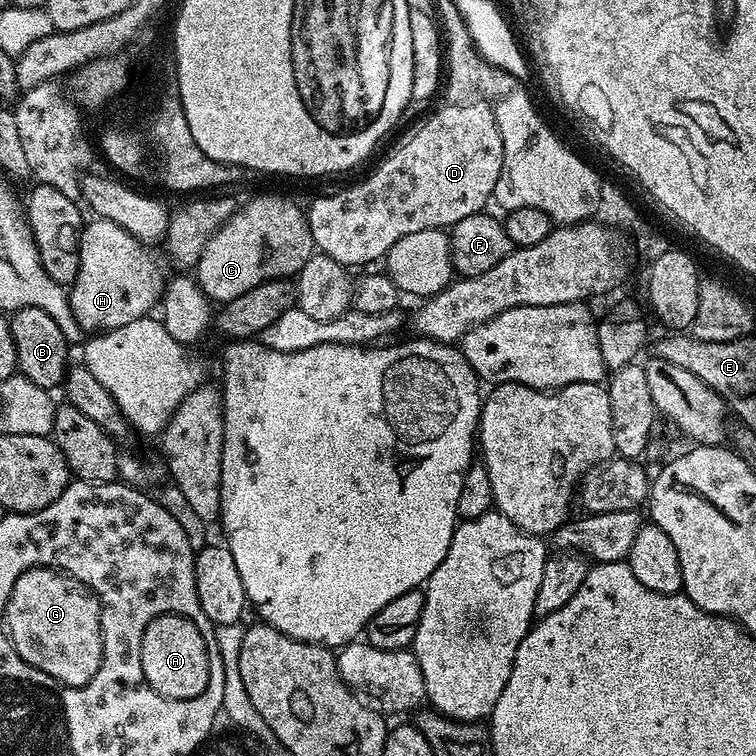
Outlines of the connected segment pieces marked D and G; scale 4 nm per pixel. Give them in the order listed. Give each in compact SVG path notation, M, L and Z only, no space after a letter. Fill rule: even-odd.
M445 103L441 107L437 112L430 113L417 128L410 129L393 146L392 153L365 180L360 180L357 184L352 184L349 188L342 189L341 192L332 192L329 196L320 196L312 205L307 205L306 215L310 226L310 234L312 235L312 243L319 251L325 252L330 258L334 258L334 262L343 264L345 268L356 270L359 264L372 264L375 260L376 263L383 261L390 250L390 246L394 246L394 242L398 242L398 238L406 238L406 234L414 234L418 230L430 230L431 228L451 229L453 224L462 222L462 218L481 211L485 207L484 203L493 199L496 183L498 182L498 174L502 174L502 162L504 161L502 134L498 130L498 122L496 121L493 105L491 103L470 105L450 105Z
M30 568L20 573L4 613L6 631L15 652L24 661L70 688L85 685L97 673L104 653L101 638L100 600L86 584L51 568Z

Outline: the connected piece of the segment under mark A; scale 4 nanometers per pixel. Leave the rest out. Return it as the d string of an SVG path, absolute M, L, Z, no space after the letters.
M169 614L150 621L140 643L140 661L146 683L167 700L198 698L211 677L210 645L206 637L201 618Z

